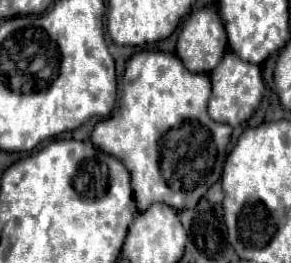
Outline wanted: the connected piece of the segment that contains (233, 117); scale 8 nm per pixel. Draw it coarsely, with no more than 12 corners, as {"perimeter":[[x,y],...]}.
{"perimeter":[[227,52],[211,72],[209,116],[239,126],[261,104],[257,64]]}

